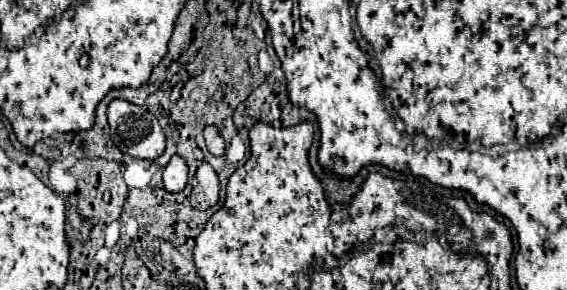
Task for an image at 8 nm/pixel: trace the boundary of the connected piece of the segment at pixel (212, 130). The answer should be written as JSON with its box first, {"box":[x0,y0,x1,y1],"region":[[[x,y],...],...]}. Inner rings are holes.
{"box":[204,126,226,156],"region":[[[206,126],[204,128],[204,140],[206,140],[206,146],[208,146],[210,154],[214,154],[214,156],[222,156],[224,154],[226,144],[224,144],[224,138],[220,136],[216,126]]]}

